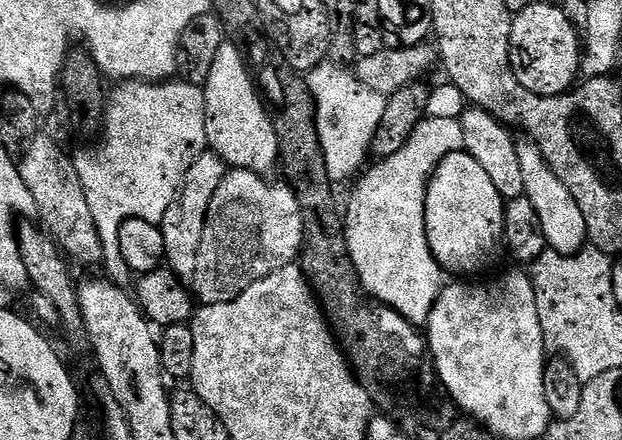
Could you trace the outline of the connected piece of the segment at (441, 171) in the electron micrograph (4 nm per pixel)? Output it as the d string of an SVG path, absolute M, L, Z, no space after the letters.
M469 152L447 154L443 162L433 172L429 179L427 202L425 203L425 229L427 242L431 246L431 254L446 273L458 272L458 277L473 278L476 272L485 272L497 260L497 255L503 252L505 238L505 199L495 190L490 176L471 158Z

